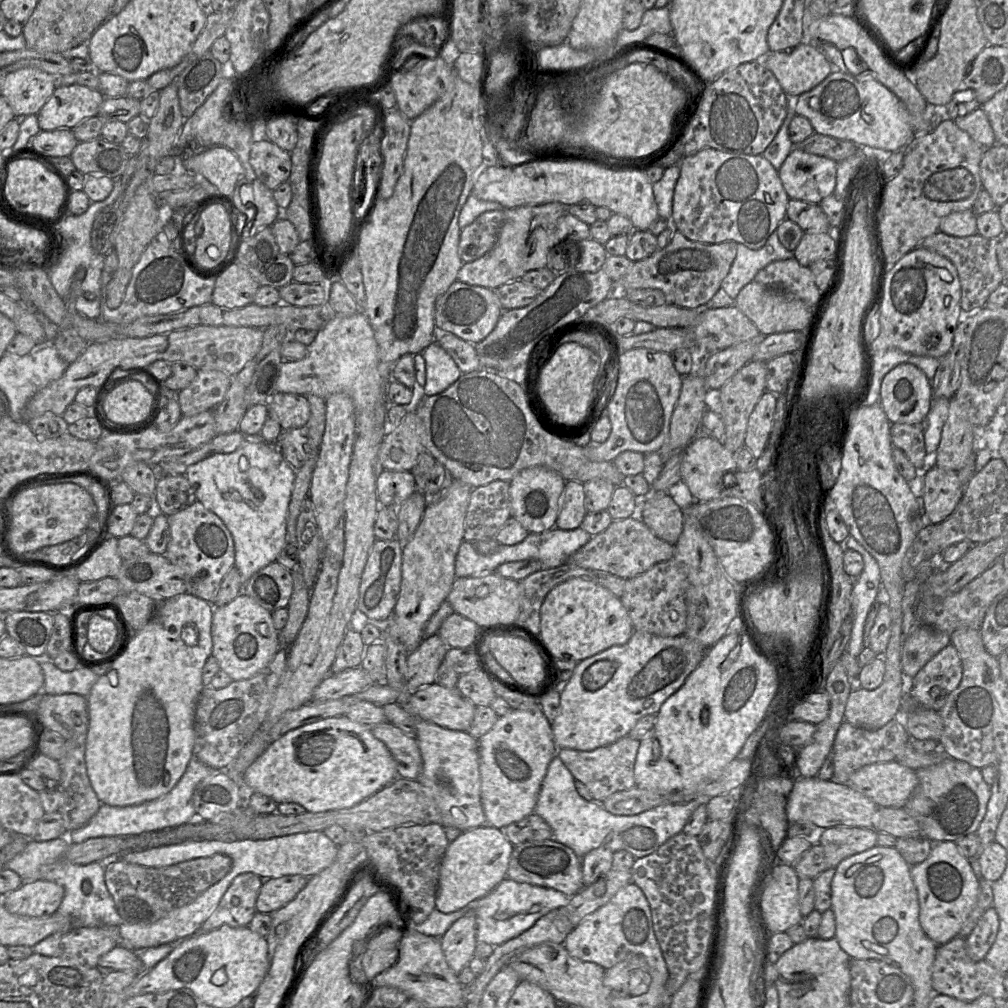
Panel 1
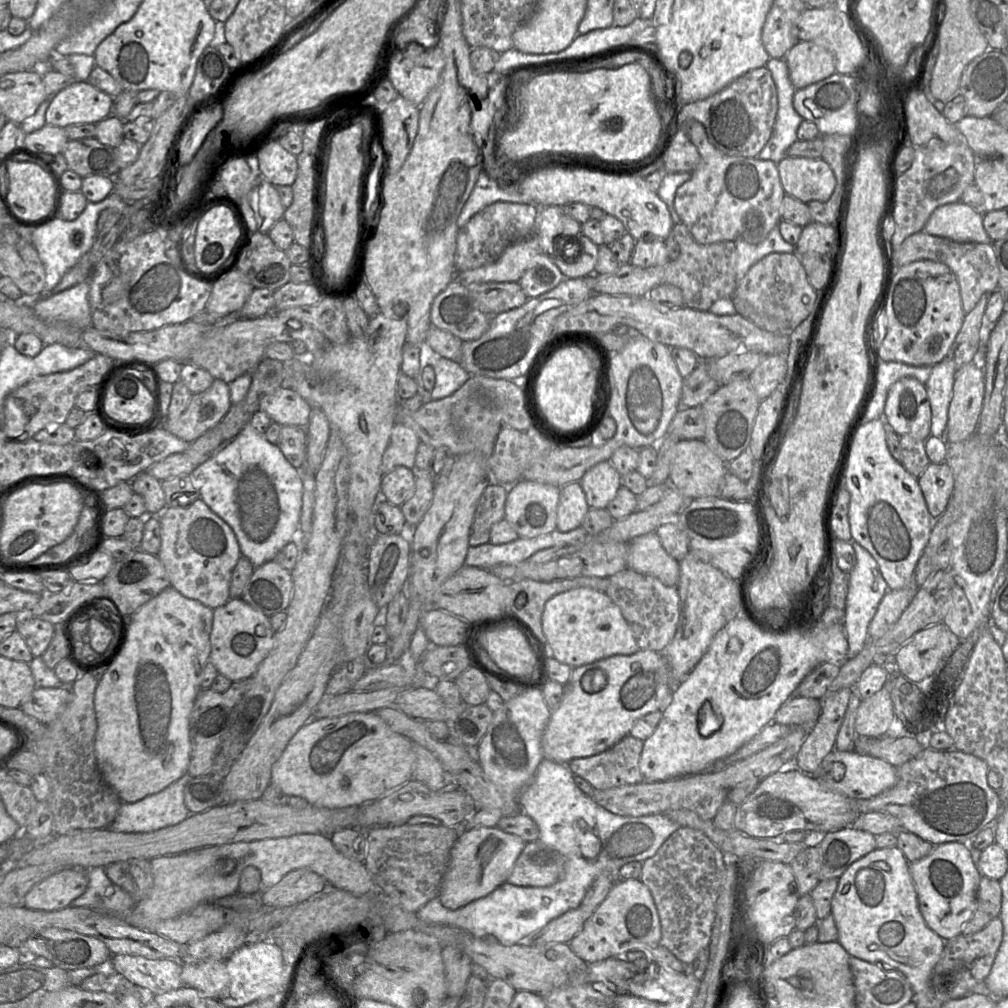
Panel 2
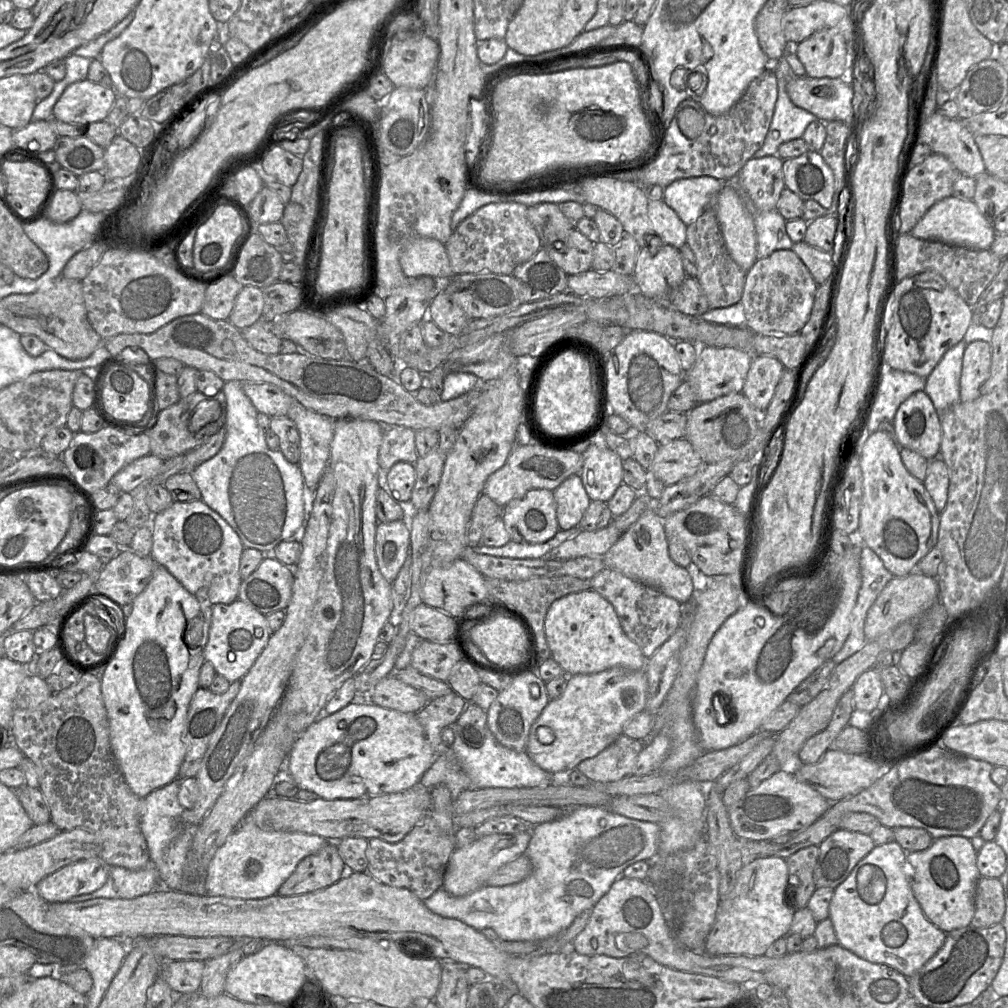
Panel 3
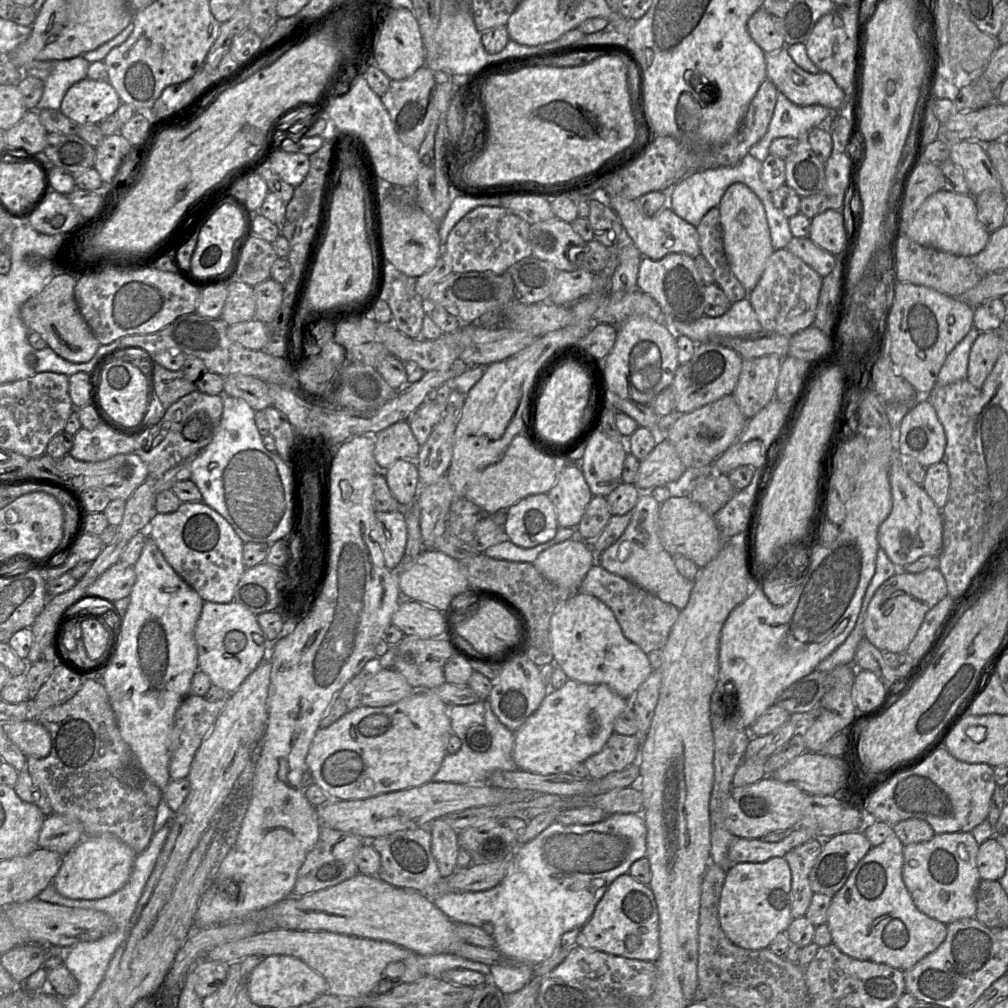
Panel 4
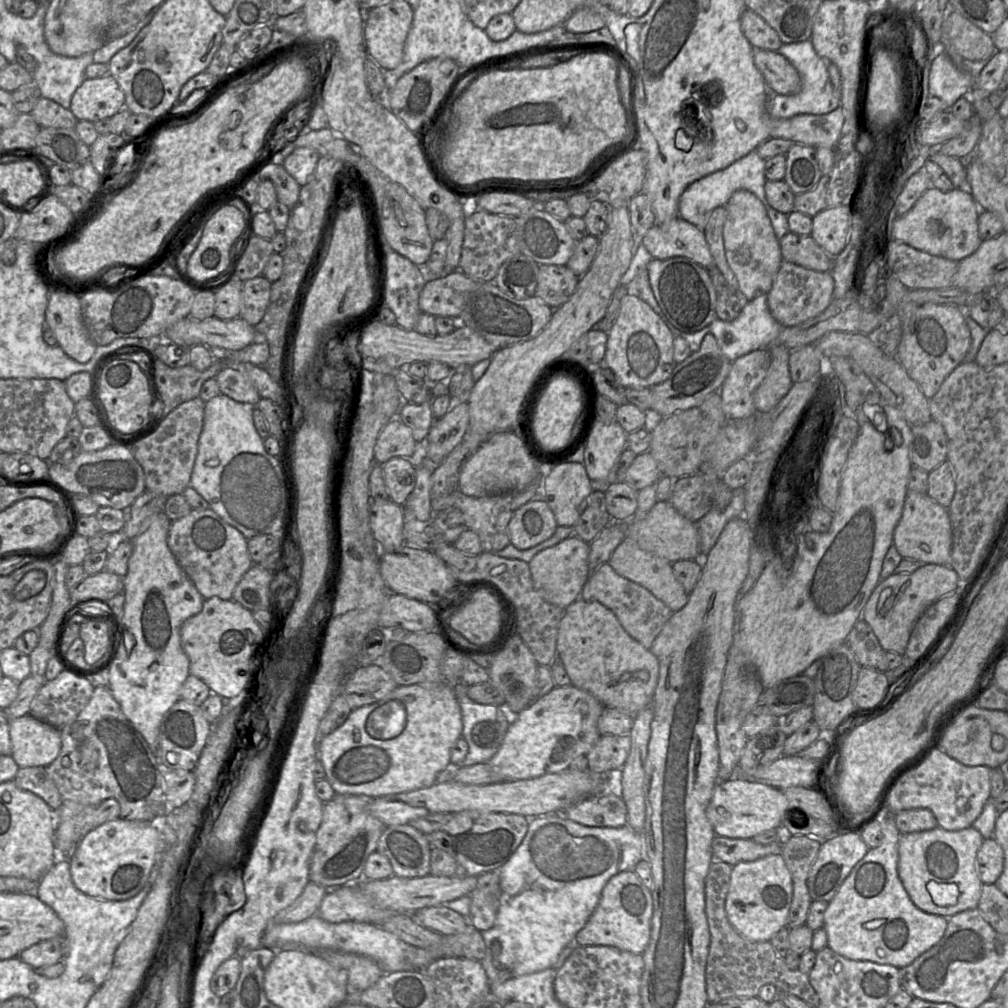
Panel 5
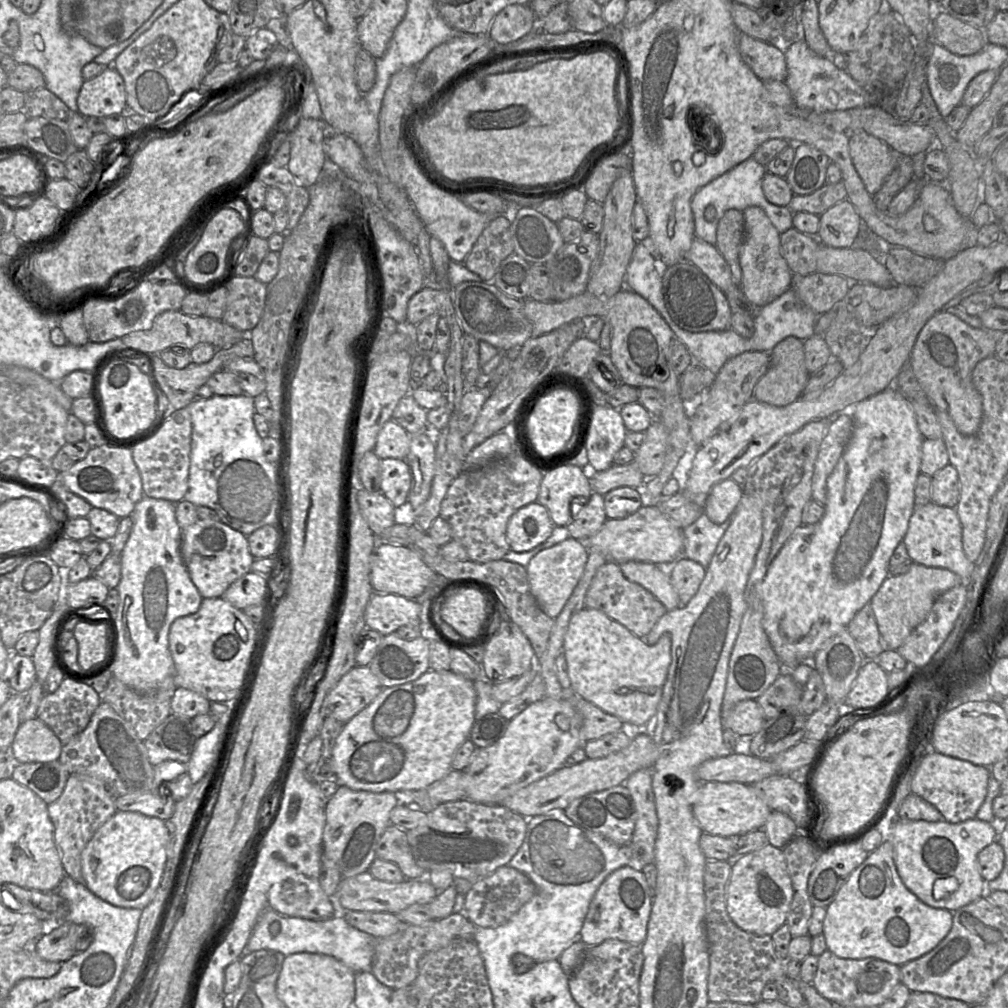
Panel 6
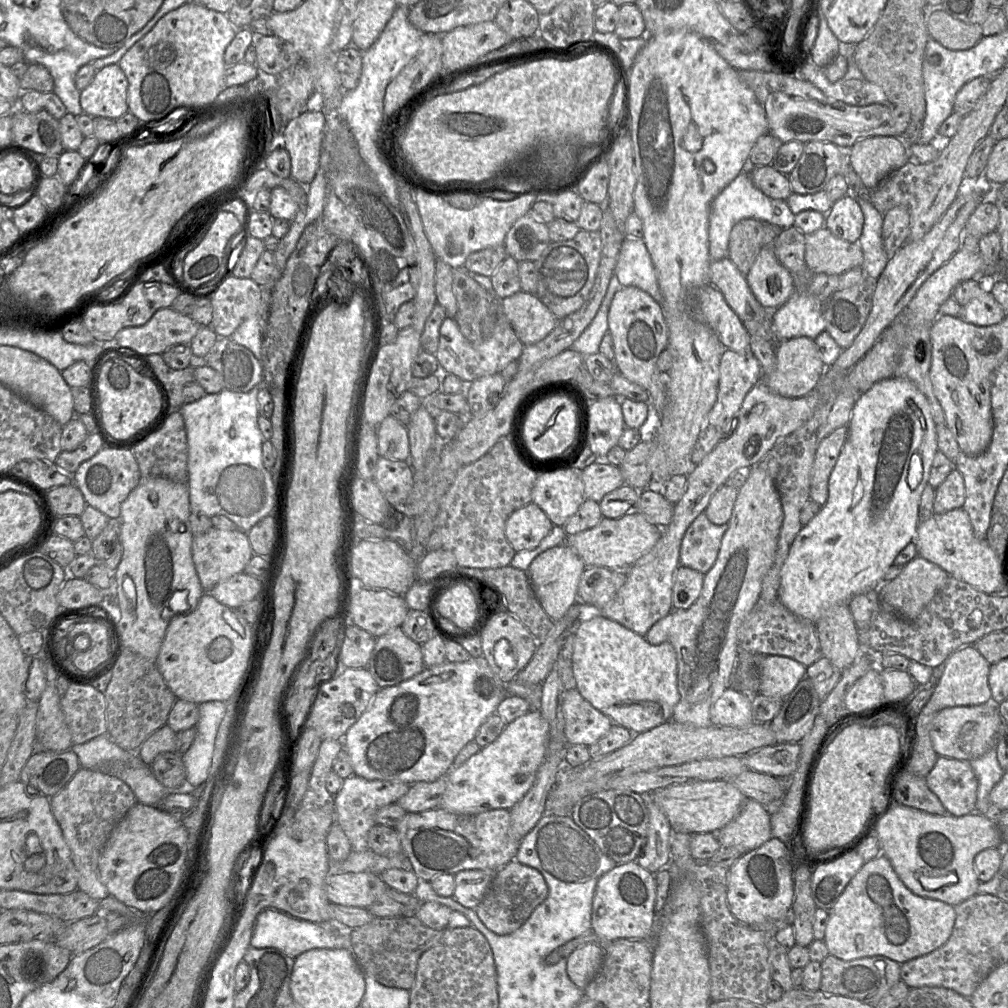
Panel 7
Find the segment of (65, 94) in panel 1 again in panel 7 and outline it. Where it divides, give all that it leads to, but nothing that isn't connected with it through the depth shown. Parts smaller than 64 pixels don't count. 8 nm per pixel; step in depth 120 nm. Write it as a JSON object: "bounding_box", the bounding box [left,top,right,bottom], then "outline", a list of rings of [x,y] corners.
{"bounding_box":[81,63,129,120],"outline":[[[118,63],[96,71],[90,84],[81,91],[83,113],[91,117],[117,120],[129,111],[128,80]]]}

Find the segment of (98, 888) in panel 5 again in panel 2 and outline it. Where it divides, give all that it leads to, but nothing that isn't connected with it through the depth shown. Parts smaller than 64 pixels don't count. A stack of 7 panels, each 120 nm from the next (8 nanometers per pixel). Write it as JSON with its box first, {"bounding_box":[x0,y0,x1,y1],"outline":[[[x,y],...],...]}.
{"bounding_box":[22,868,89,912],"outline":[[[65,868],[47,877],[29,890],[23,899],[22,906],[31,910],[48,912],[69,907],[71,902],[87,889],[89,880],[85,869],[87,868]]]}

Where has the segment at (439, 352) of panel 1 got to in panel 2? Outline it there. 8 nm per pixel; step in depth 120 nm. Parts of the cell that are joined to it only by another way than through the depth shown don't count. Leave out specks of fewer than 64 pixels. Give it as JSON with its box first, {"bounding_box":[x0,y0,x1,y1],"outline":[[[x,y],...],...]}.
{"bounding_box":[429,356,471,400],"outline":[[[439,356],[432,365],[435,371],[435,385],[429,393],[432,400],[439,400],[456,392],[471,375],[460,363]]]}

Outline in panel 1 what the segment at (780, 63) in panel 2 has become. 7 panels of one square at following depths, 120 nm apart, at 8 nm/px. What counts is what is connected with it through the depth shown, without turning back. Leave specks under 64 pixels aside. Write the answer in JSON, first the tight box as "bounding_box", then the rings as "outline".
{"bounding_box":[761,96,799,171],"outline":[[[788,96],[787,115],[776,136],[761,154],[777,171],[779,171],[783,162],[795,146],[789,138],[789,125],[793,117],[796,115],[795,108],[798,97],[799,96]]]}

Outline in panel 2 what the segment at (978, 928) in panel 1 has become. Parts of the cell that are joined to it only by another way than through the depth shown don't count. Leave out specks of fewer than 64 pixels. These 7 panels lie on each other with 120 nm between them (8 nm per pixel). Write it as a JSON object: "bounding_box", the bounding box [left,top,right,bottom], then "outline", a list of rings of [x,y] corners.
{"bounding_box":[931,917,1003,1006],"outline":[[[1000,917],[994,918],[981,931],[971,935],[958,935],[945,942],[942,956],[931,975],[931,987],[938,1006],[973,993],[973,988],[985,982],[1003,938]]]}

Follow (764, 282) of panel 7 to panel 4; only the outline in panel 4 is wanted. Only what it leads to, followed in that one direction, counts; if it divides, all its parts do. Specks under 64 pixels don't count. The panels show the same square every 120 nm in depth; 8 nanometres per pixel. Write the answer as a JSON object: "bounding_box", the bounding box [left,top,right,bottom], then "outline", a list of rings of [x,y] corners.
{"bounding_box":[720,183,774,294],"outline":[[[734,183],[725,191],[720,204],[724,251],[729,266],[748,294],[759,282],[774,248],[764,206],[757,195],[745,184]]]}

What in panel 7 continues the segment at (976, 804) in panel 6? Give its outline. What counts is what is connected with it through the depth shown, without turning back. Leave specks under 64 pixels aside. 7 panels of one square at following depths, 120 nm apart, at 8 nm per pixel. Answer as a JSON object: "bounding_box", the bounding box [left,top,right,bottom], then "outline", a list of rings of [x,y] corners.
{"bounding_box":[925,756,978,817],"outline":[[[938,756],[925,781],[947,814],[961,817],[975,812],[978,781],[970,761]]]}

